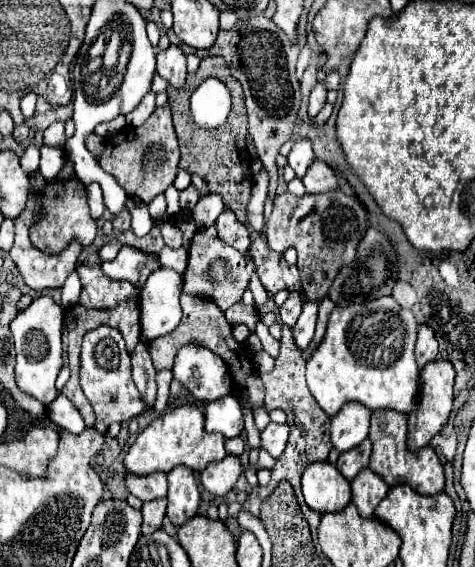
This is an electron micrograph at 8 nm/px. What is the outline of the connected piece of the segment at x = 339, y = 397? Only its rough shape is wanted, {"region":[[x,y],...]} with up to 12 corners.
{"region":[[334,307],[306,361],[340,453],[416,409],[412,311]]}

